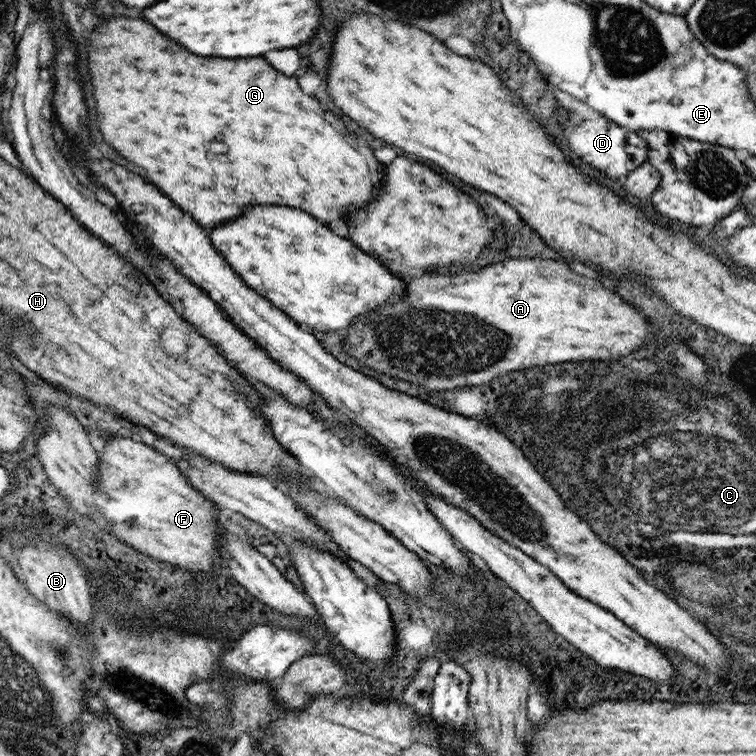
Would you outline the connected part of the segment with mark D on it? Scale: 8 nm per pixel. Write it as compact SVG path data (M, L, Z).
M601 116L575 124L573 128L569 128L567 136L567 150L571 150L571 154L579 158L581 164L595 170L597 176L605 180L609 178L611 182L622 181L632 168L645 161L647 149L646 142L635 132L623 130L612 120Z

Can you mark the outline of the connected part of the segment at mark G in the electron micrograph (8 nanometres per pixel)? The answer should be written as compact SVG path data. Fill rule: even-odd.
M113 16L103 26L95 26L91 30L91 38L85 42L85 68L89 74L89 84L95 100L95 124L103 136L103 140L113 146L127 162L139 166L145 170L147 180L157 186L159 192L163 192L175 207L187 212L199 226L213 228L215 224L233 220L243 214L243 208L253 206L283 206L295 208L309 214L323 224L333 220L347 220L349 212L355 212L373 200L378 186L382 183L382 168L384 164L377 161L372 150L359 148L357 143L349 137L349 132L343 123L333 113L323 111L319 107L319 101L308 94L305 94L298 85L297 77L288 77L279 74L264 58L199 58L177 44L169 42L165 36L161 36L151 24L131 18ZM211 144L223 146L221 150L211 150Z

